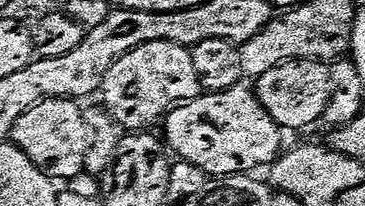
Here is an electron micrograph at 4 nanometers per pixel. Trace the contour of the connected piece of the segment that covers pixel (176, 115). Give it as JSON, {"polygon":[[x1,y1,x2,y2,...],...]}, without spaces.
{"polygon":[[239,84,231,90,203,92,165,119,165,137,168,142,170,137,169,145,172,150,174,145,173,153,179,159,198,165,209,176,229,176,254,172,257,166,269,167,279,157,283,131,257,93,244,87]]}

